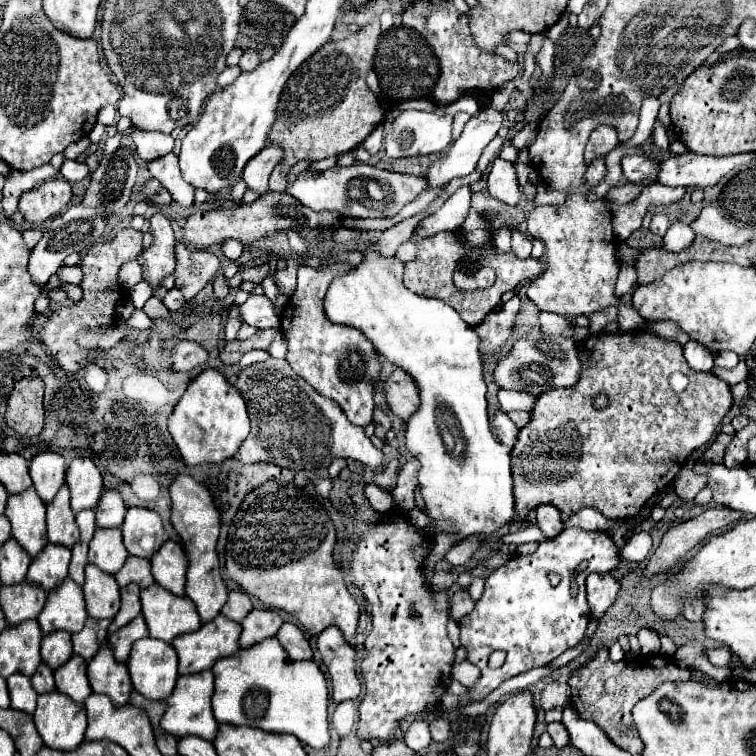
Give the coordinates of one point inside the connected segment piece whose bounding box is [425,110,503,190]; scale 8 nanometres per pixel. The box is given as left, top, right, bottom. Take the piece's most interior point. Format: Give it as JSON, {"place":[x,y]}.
{"place":[460,160]}

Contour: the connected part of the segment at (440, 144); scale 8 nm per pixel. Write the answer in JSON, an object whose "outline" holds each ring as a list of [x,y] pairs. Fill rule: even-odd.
{"outline":[[[403,110],[389,126],[385,134],[385,152],[391,160],[419,154],[437,154],[451,144],[453,116],[439,112],[421,112],[421,110]]]}

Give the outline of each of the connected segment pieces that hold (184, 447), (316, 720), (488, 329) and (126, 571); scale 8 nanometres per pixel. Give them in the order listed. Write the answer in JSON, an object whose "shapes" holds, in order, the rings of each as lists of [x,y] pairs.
{"shapes":[[[[211,368],[203,370],[187,386],[167,426],[169,426],[171,438],[175,440],[187,464],[203,464],[203,462],[221,464],[239,452],[243,440],[249,434],[249,418],[247,418],[247,408],[241,394],[217,370],[211,370]]],[[[263,640],[257,648],[239,650],[237,656],[223,658],[213,666],[215,674],[215,694],[213,694],[213,712],[219,724],[233,724],[233,726],[251,726],[265,732],[287,732],[295,734],[301,744],[311,748],[323,748],[329,744],[329,722],[327,722],[327,678],[317,666],[315,660],[289,660],[287,652],[281,644],[273,640]]],[[[515,294],[509,302],[493,310],[493,314],[489,314],[477,326],[477,334],[481,336],[481,352],[485,352],[485,358],[497,354],[501,346],[511,338],[511,326],[517,310],[519,310],[519,296]]],[[[131,556],[125,566],[115,574],[115,580],[117,584],[123,588],[127,584],[137,584],[139,588],[149,588],[155,584],[153,580],[153,574],[151,574],[151,562],[145,560],[145,558],[137,558],[137,556]]]]}

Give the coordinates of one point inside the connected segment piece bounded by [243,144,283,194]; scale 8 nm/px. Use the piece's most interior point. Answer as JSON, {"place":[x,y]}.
{"place":[257,172]}

